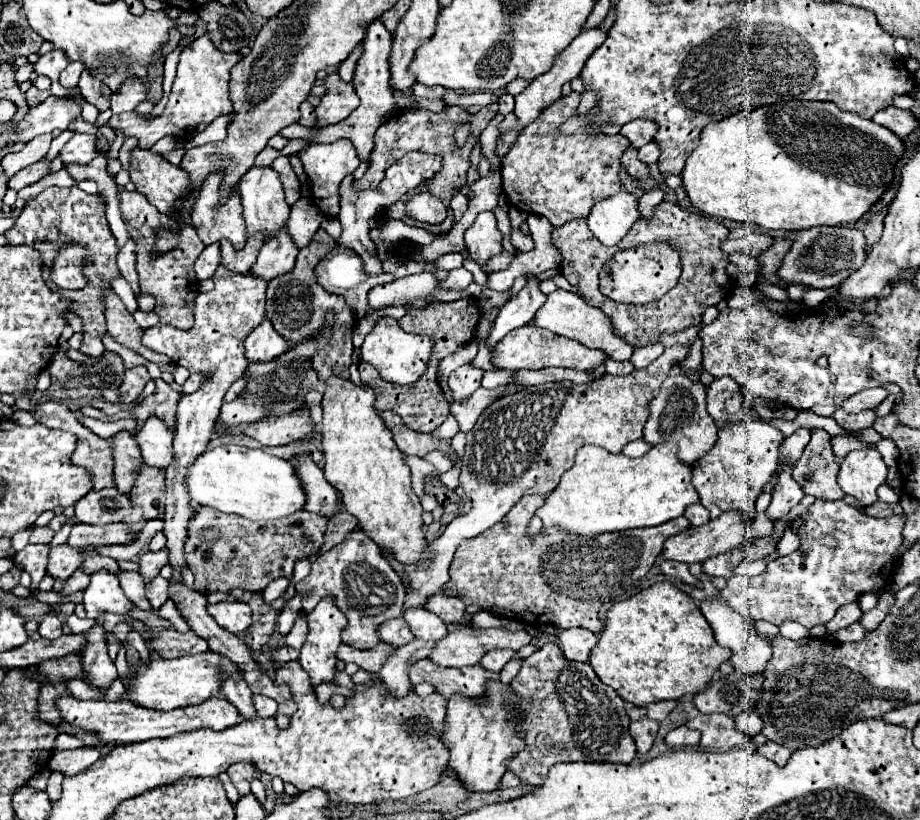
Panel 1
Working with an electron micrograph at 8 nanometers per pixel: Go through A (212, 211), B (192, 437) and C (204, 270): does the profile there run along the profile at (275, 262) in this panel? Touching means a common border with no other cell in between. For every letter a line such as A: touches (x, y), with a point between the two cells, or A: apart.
A: apart
B: touches (260, 276)
C: apart

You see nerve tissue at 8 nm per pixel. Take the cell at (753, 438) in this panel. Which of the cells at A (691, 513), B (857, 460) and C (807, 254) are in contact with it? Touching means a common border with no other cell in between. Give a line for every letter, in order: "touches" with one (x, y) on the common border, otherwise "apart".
A: touches (705, 508)
B: apart
C: apart

